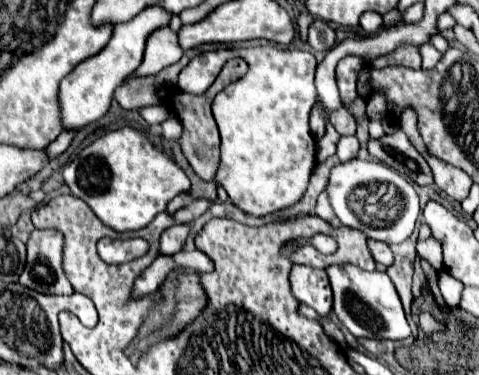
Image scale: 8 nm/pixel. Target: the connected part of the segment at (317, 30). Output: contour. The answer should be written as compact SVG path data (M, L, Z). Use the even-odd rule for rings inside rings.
M315 18L309 26L309 44L315 50L329 50L337 44L335 30L320 18Z

